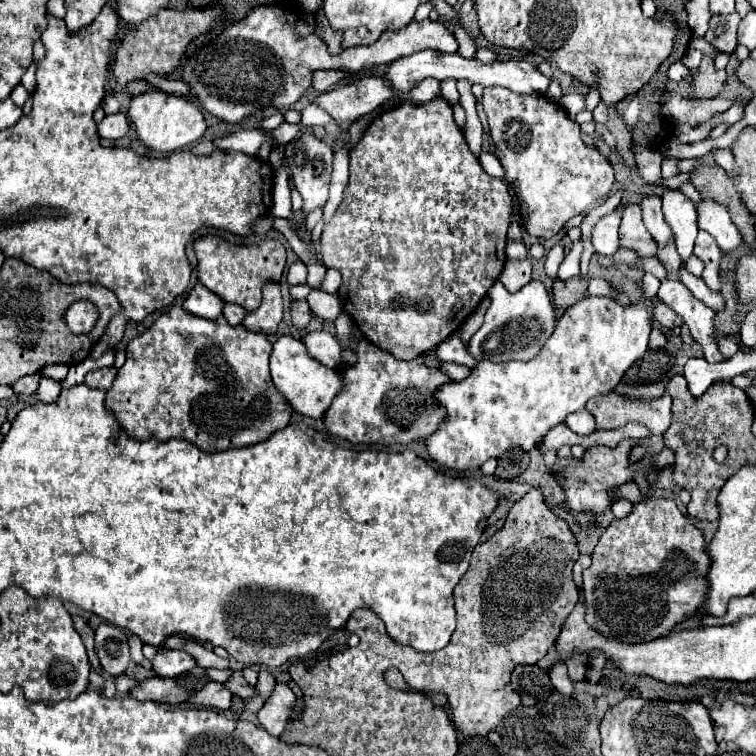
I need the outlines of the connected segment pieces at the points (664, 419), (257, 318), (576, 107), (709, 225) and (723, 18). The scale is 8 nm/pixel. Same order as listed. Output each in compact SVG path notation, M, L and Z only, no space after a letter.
M615 392L591 398L587 410L597 420L597 430L613 430L627 422L641 422L653 434L663 434L671 424L671 396L663 394L653 400L627 398Z
M267 282L261 306L253 312L247 312L241 324L253 332L275 334L281 320L283 320L283 298L281 298L279 284Z
M578 93L564 95L562 97L562 107L565 108L571 120L575 121L578 112L586 110L585 96Z
M701 200L699 204L695 204L695 210L697 210L697 226L717 240L721 252L733 252L743 242L739 230L729 218L729 212L723 210L719 202Z
M733 12L733 14L713 14L705 40L721 52L733 52L735 46L737 46L739 20L741 18L739 18L737 12Z

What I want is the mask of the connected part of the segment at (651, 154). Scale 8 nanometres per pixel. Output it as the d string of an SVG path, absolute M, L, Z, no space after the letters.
M631 142L631 152L635 154L635 162L637 168L641 172L641 176L649 182L649 184L657 184L661 180L661 154L657 150L639 146L635 142Z

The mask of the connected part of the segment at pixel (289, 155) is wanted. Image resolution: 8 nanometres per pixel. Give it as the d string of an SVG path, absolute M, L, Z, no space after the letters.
M301 130L295 140L291 140L285 146L285 158L295 182L297 192L303 196L303 212L309 214L317 206L325 206L327 192L329 192L329 176L331 176L331 162L333 162L333 150L319 138L315 138L309 130Z

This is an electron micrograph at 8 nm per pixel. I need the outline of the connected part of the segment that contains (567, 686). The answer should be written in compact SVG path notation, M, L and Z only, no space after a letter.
M559 662L559 664L555 664L551 668L551 682L553 682L553 686L555 686L555 690L559 694L563 694L563 696L571 696L573 694L573 682L569 680L567 668L565 668L563 662Z

